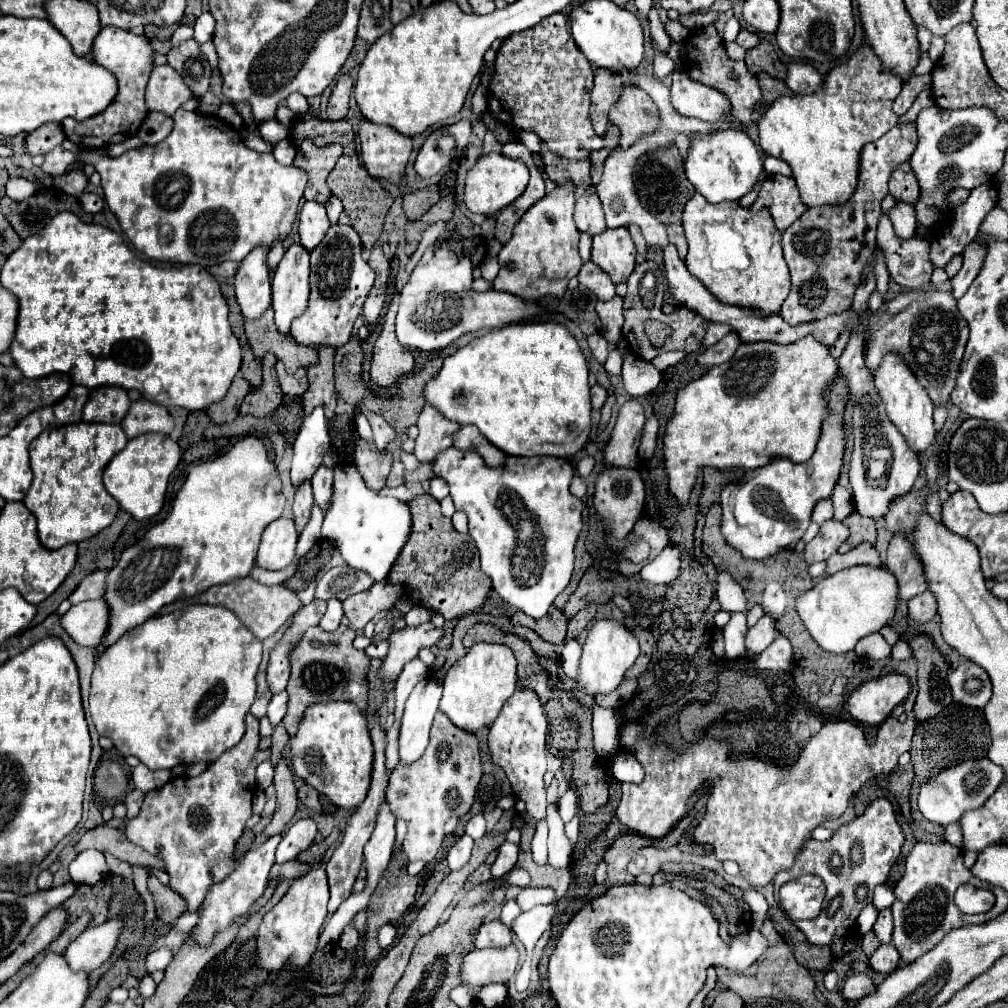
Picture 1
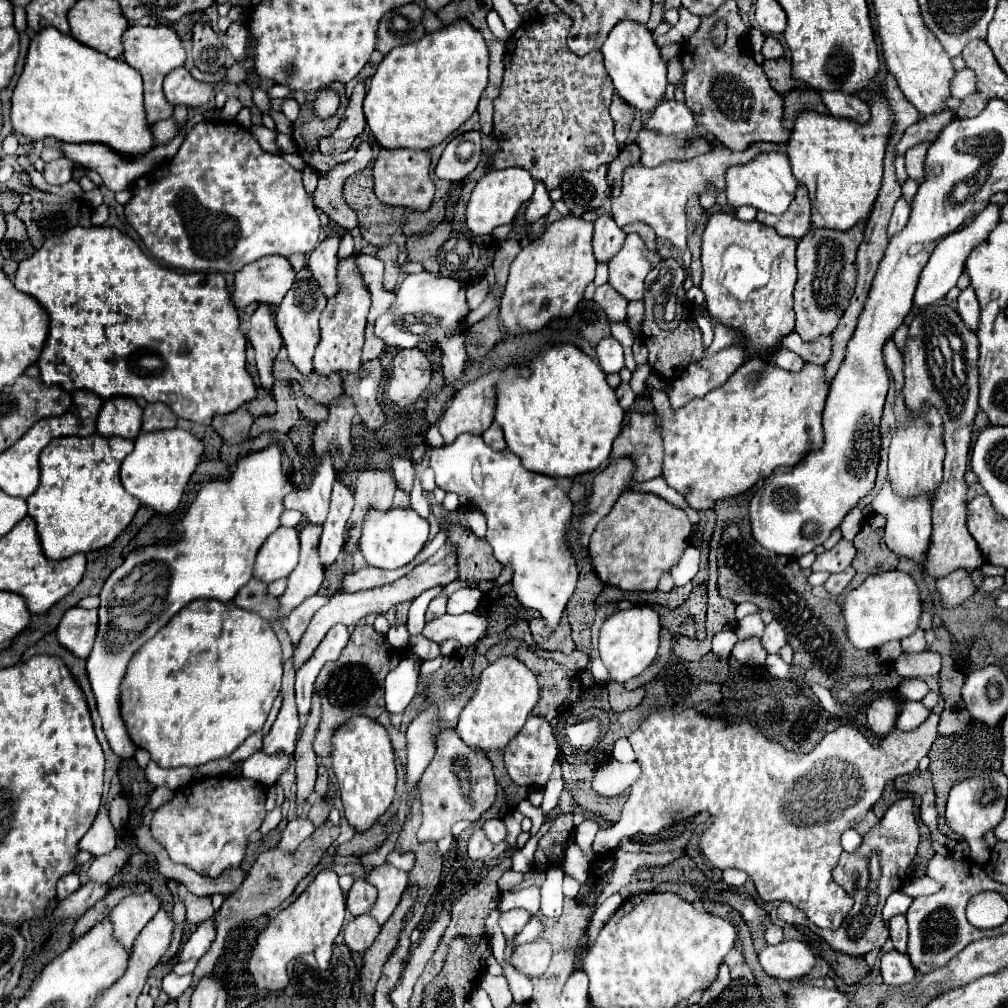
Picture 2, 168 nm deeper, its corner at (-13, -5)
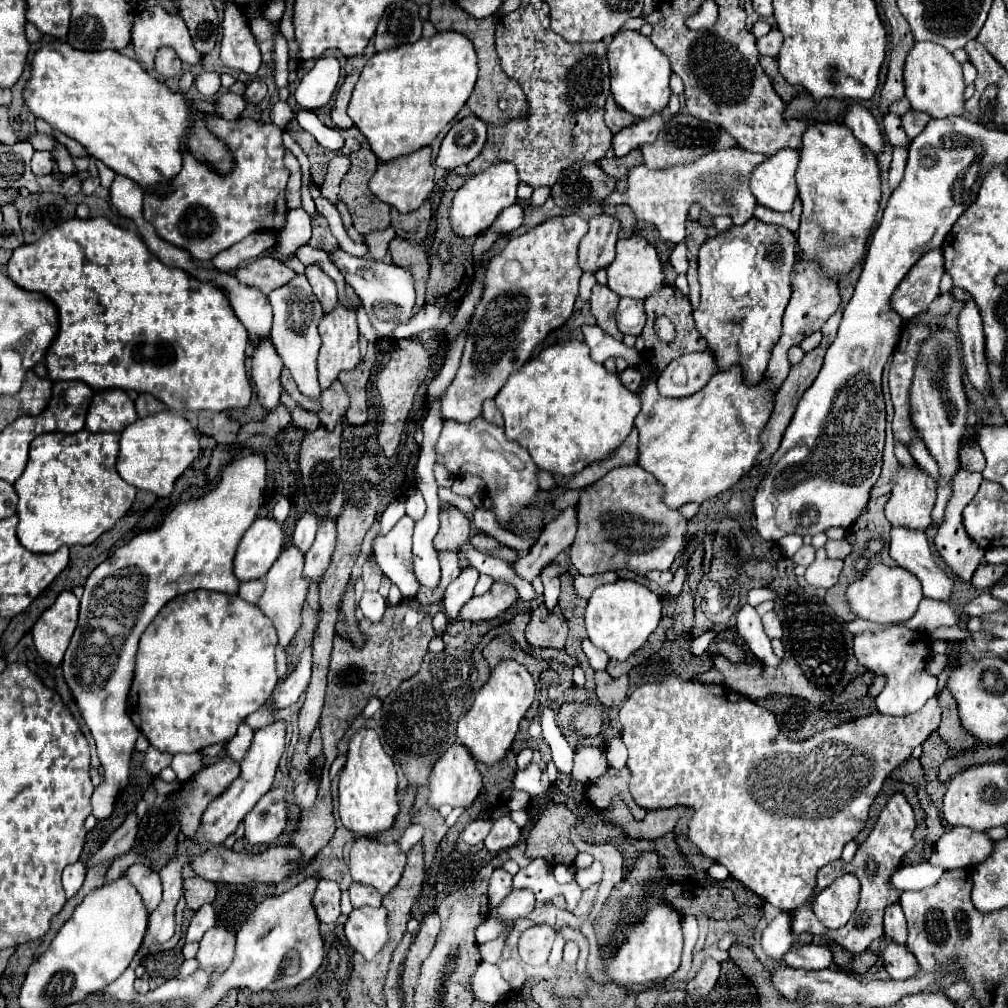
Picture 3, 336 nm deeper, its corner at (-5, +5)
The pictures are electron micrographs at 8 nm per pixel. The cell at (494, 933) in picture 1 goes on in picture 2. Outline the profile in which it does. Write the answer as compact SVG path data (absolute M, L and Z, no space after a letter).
M510 909L510 911L502 913L500 915L500 929L502 929L504 937L506 939L516 937L528 919L530 919L530 913L526 909Z

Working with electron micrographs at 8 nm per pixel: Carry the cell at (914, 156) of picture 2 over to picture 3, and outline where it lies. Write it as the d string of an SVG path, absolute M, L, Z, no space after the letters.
M910 109L908 113L904 113L904 115L902 115L902 127L904 127L908 139L914 139L914 137L926 127L928 121L930 121L930 115L928 115L928 113L912 111L912 109Z

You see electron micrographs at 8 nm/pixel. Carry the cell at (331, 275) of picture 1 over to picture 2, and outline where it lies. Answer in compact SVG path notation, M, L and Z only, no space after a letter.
M352 253L350 257L344 257L338 261L338 293L336 297L328 299L326 309L320 317L320 345L316 345L314 353L314 369L322 375L328 373L358 373L360 369L360 355L364 345L364 327L366 317L370 311L370 289L362 279L362 271L356 265L358 253Z

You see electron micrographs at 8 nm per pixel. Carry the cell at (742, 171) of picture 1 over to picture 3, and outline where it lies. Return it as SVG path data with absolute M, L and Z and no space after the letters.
M782 149L758 165L750 177L750 189L758 201L774 211L790 211L798 197L796 167L800 153L796 149Z

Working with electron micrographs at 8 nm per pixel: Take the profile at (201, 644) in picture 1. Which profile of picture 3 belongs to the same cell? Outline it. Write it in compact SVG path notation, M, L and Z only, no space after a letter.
M190 591L186 595L180 595L176 599L172 599L158 615L156 619L148 625L148 629L144 631L142 639L140 639L140 647L138 647L138 655L136 655L136 677L130 689L130 717L134 719L136 727L148 737L150 745L154 745L160 751L166 753L194 753L200 751L208 745L220 743L220 741L230 741L236 735L238 725L242 723L244 717L248 717L250 713L258 711L262 707L262 703L268 699L268 695L274 691L276 683L278 683L278 675L276 675L276 659L274 659L274 649L278 643L278 635L276 629L272 625L272 621L256 607L246 603L244 599L240 599L238 595L226 595L226 593L214 593L214 591Z

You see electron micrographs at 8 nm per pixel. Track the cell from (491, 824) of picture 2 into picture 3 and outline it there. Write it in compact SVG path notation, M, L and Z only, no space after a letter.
M502 815L498 821L494 821L492 831L488 833L488 837L484 839L484 847L490 853L498 853L502 849L514 847L520 839L520 827L510 819L510 815Z

